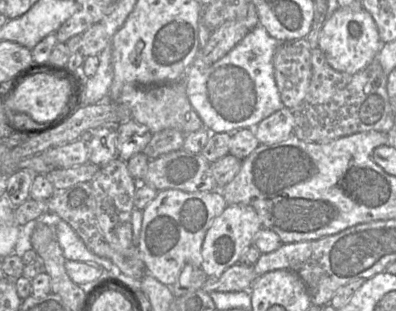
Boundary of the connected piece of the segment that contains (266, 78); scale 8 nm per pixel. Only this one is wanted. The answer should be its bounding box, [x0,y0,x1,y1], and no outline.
[185,16,284,133]

